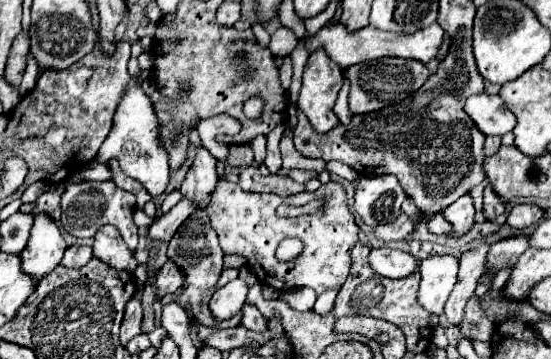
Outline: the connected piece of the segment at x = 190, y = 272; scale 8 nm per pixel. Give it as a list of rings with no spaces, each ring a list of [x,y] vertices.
[[[201,210],[201,212],[193,212],[185,222],[183,226],[177,230],[177,236],[173,236],[173,240],[169,242],[169,250],[167,250],[167,258],[171,262],[175,262],[181,272],[185,274],[185,282],[183,282],[183,294],[167,294],[163,300],[161,300],[161,306],[169,304],[169,302],[177,302],[181,308],[187,308],[193,318],[197,320],[197,324],[201,326],[211,326],[211,328],[235,328],[241,324],[241,316],[243,312],[237,312],[233,318],[229,320],[217,320],[211,310],[209,310],[209,300],[211,300],[211,294],[215,292],[215,286],[217,286],[217,280],[221,276],[221,270],[223,270],[223,250],[219,246],[219,240],[217,240],[217,234],[213,232],[213,228],[209,228],[209,218],[207,218],[207,212]]]

